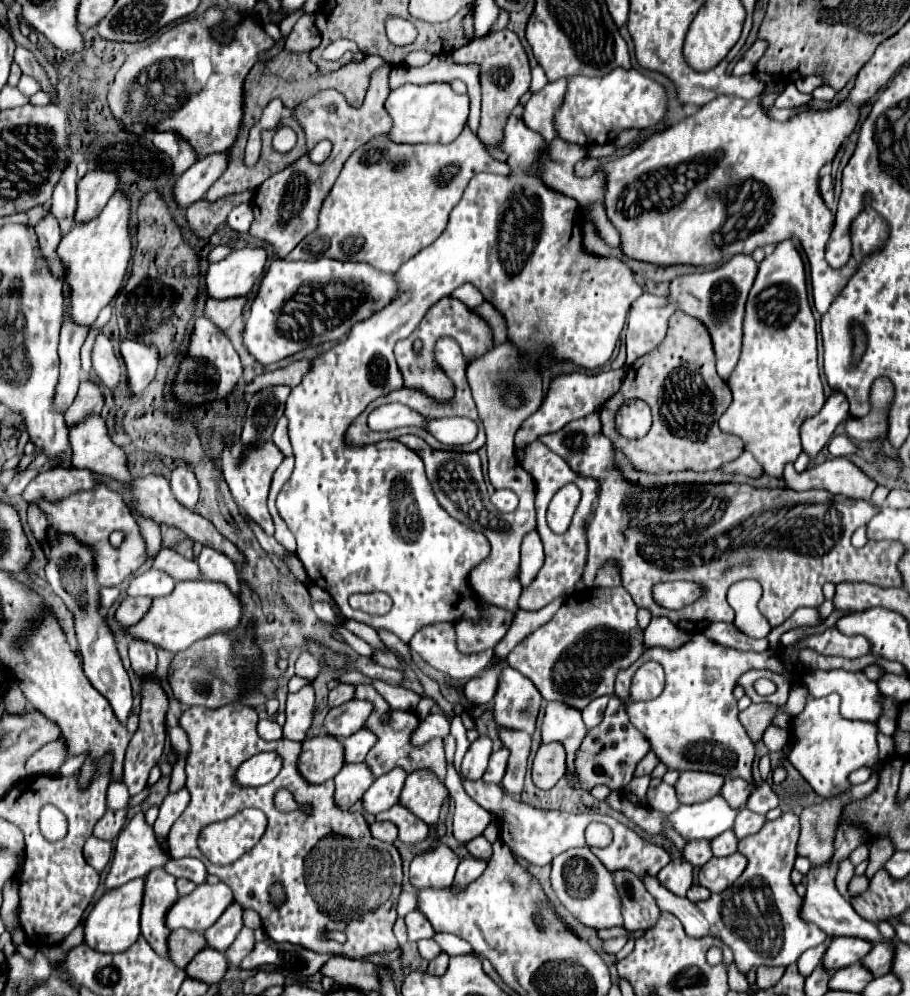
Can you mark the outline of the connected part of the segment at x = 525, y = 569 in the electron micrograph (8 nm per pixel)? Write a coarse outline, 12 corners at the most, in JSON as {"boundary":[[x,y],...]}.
{"boundary":[[537,531],[521,545],[523,589],[537,577],[545,553]]}

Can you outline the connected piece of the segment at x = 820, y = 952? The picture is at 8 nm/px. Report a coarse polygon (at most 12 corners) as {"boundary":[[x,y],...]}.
{"boundary":[[827,937],[825,943],[807,949],[799,957],[797,967],[803,975],[811,975],[821,963],[829,943],[835,937]]}

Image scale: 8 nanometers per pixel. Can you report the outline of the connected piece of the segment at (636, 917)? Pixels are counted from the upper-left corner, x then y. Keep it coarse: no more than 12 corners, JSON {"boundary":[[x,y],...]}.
{"boundary":[[629,869],[613,871],[623,927],[649,929],[659,909]]}

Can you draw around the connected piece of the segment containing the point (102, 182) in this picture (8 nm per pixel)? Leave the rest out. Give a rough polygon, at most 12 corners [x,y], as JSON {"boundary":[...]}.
{"boundary":[[89,171],[77,185],[75,221],[101,213],[119,175]]}

